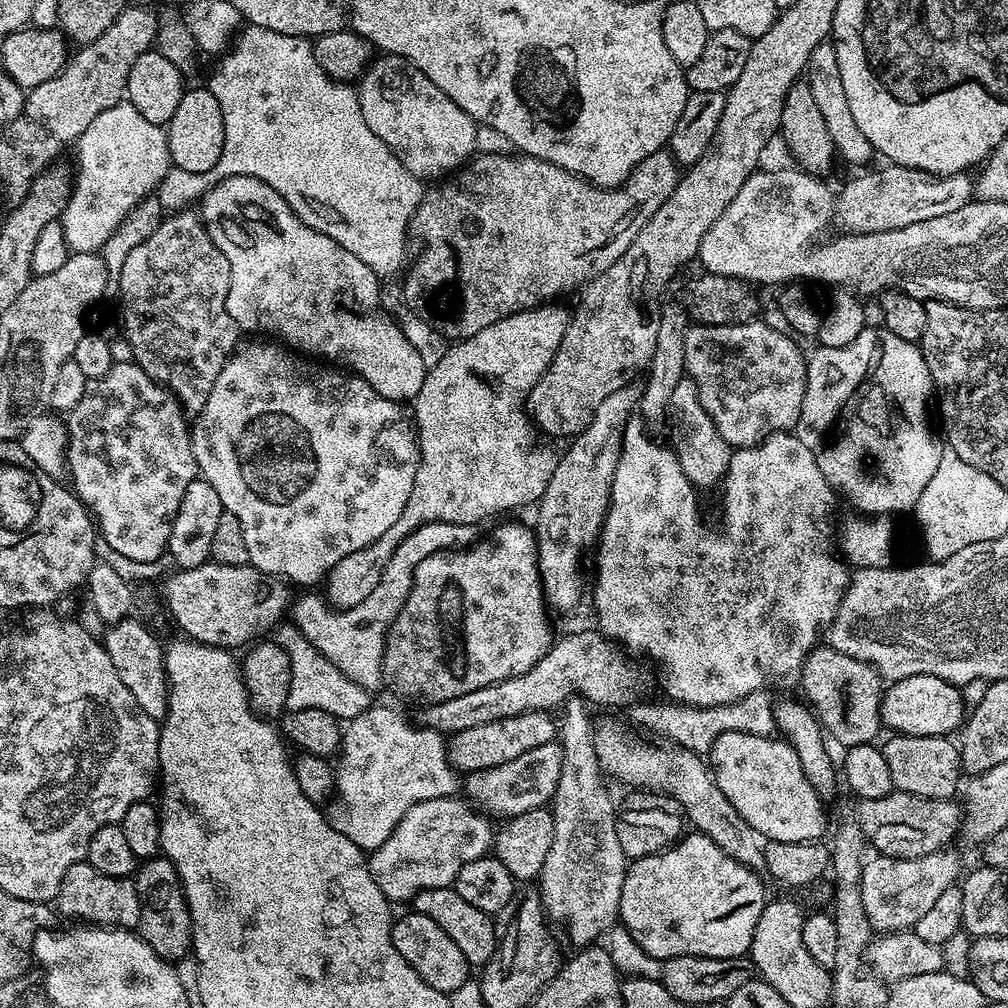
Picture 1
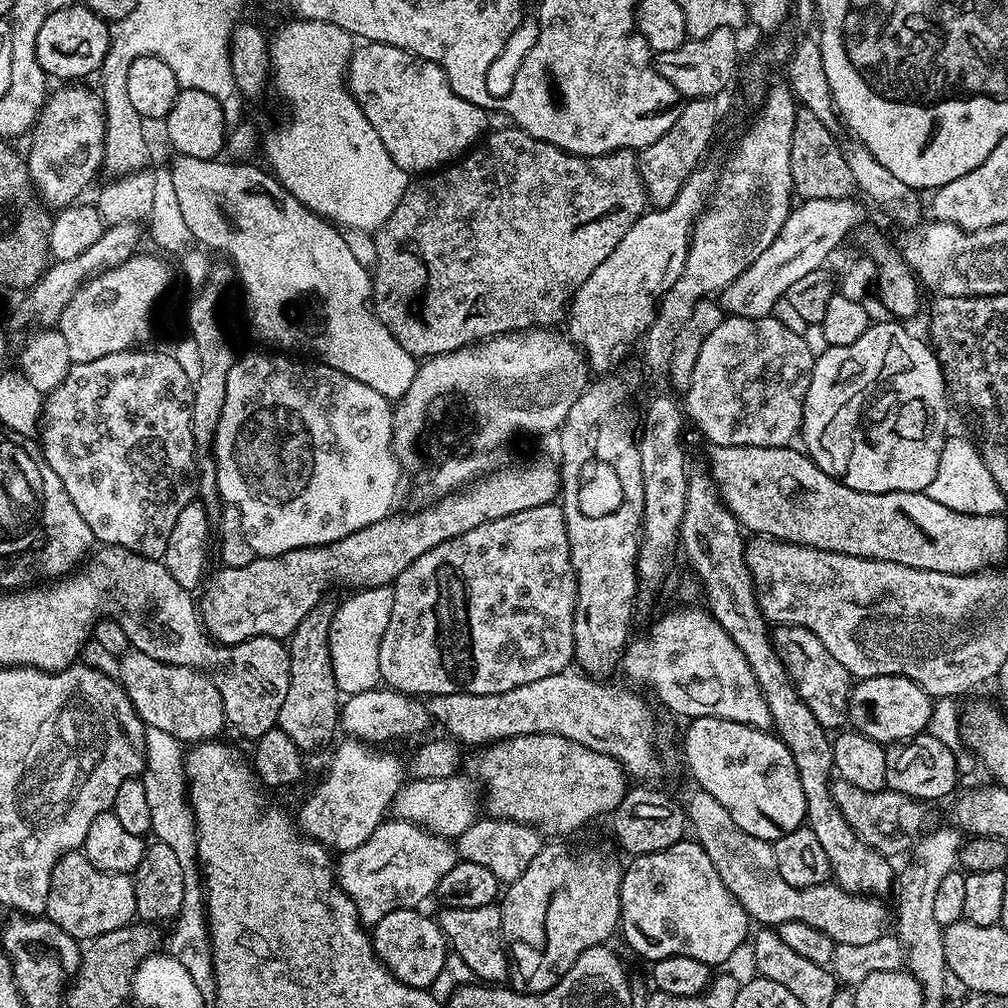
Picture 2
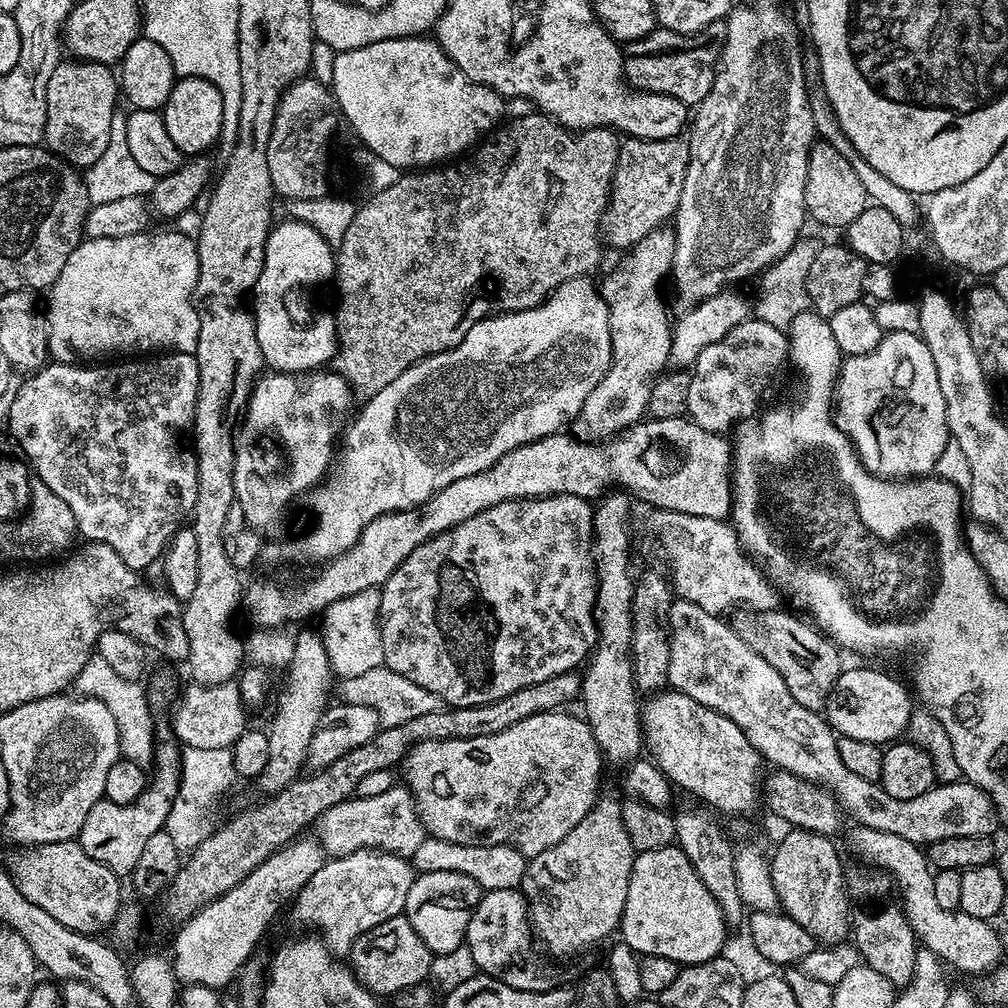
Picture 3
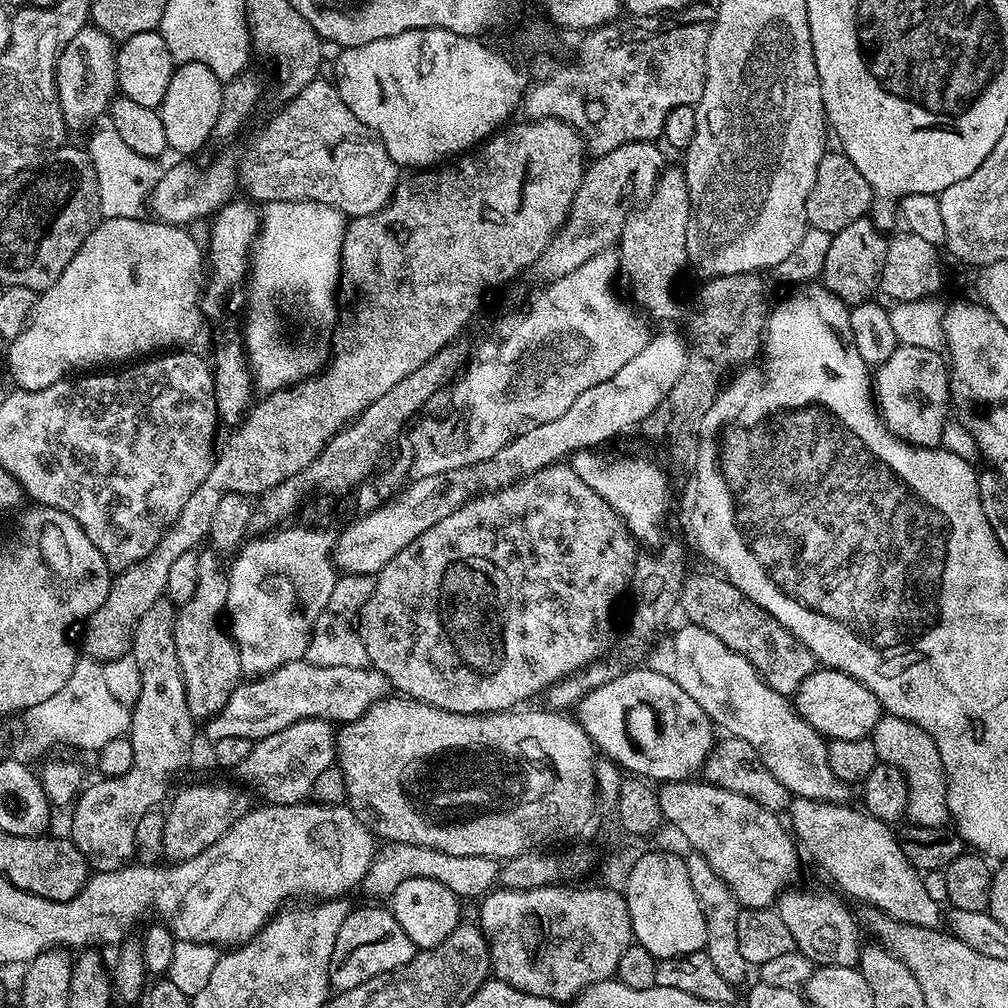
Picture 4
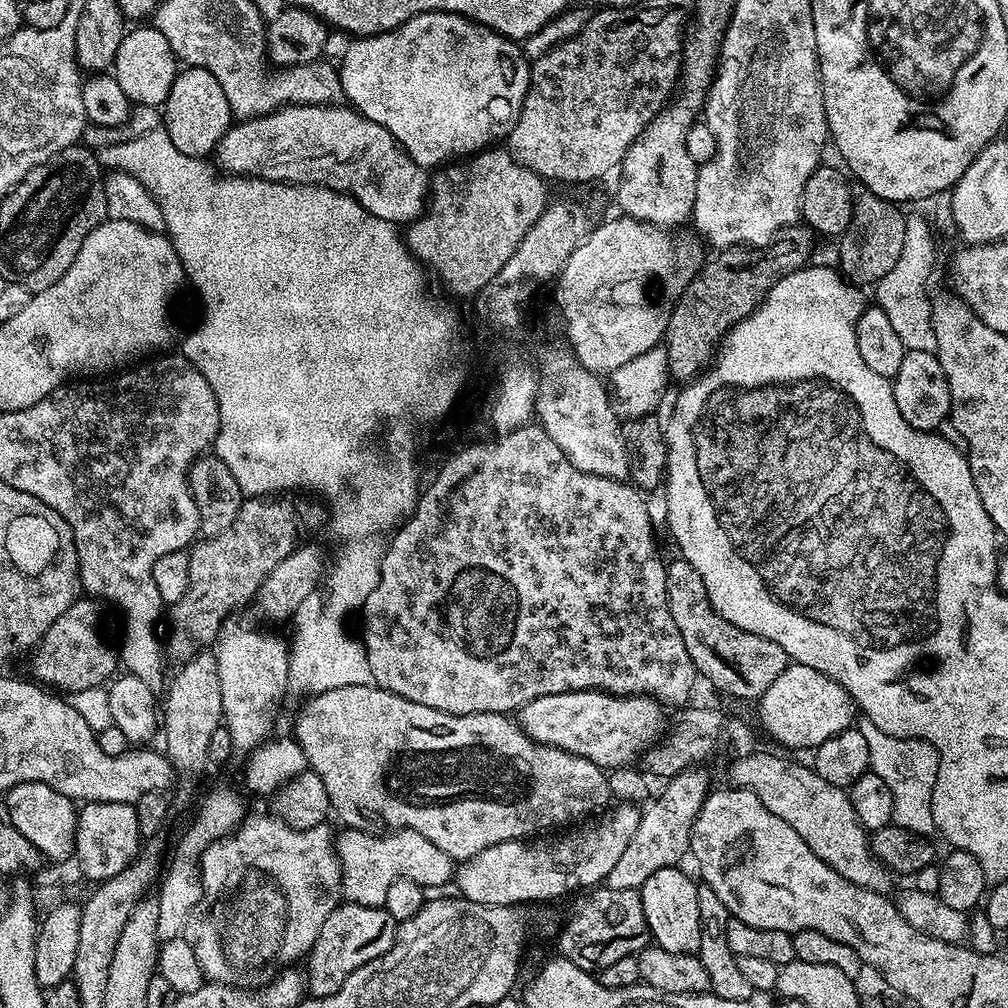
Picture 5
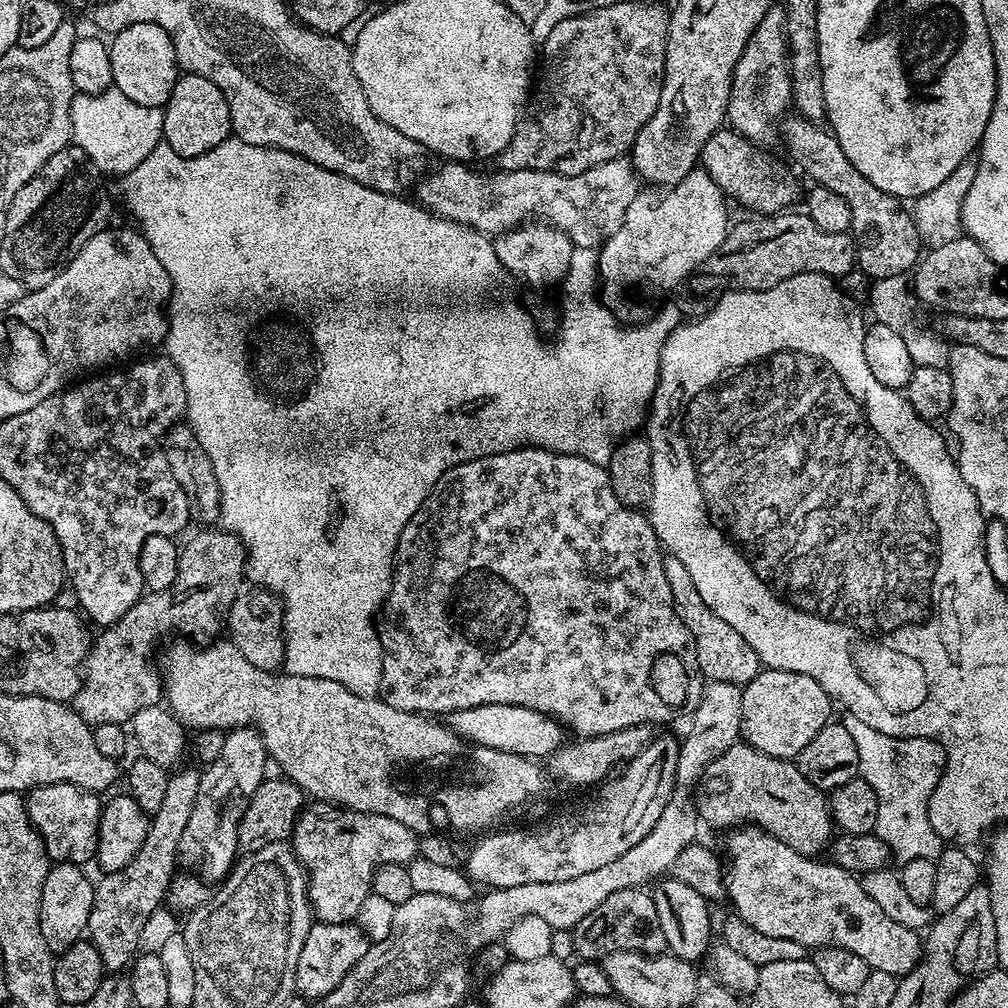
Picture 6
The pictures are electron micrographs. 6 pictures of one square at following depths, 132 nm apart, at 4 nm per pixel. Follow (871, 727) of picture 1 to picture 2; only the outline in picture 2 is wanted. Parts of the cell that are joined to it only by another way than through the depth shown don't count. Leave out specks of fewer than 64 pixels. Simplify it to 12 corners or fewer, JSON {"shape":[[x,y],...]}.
{"shape":[[771,629],[797,694],[825,730],[848,720],[853,677],[810,630]]}

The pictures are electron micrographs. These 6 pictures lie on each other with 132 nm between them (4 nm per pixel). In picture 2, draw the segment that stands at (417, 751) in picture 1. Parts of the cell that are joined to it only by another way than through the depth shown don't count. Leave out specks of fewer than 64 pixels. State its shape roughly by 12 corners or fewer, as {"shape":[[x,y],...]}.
{"shape":[[344,738],[300,808],[336,854],[362,846],[406,783],[405,761]]}

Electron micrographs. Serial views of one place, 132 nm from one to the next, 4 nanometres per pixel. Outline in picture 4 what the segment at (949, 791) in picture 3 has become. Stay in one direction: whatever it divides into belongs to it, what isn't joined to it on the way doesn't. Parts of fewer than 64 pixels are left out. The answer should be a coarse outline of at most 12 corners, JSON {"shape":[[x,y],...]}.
{"shape":[[702,626],[670,675],[793,797],[851,801],[828,740]]}

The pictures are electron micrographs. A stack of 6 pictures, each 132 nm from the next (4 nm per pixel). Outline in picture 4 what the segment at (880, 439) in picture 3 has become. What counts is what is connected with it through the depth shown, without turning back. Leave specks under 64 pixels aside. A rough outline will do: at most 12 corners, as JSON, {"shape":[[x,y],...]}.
{"shape":[[900,344],[874,372],[897,440],[935,448],[950,372],[940,352]]}

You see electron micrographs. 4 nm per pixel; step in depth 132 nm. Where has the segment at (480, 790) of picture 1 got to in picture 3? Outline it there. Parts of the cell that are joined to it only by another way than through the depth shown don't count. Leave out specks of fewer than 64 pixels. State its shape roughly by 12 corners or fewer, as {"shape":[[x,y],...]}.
{"shape":[[407,787],[330,806],[314,825],[329,857],[426,839]]}

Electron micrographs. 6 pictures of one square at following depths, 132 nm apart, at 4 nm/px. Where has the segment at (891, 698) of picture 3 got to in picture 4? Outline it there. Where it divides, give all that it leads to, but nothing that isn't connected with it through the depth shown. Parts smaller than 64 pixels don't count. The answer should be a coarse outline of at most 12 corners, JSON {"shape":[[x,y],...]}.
{"shape":[[817,667],[794,700],[828,740],[871,737],[876,695]]}

